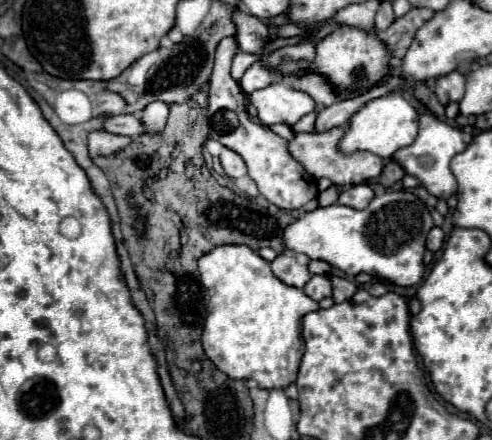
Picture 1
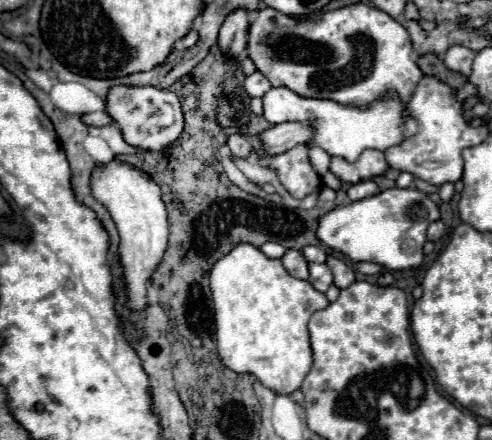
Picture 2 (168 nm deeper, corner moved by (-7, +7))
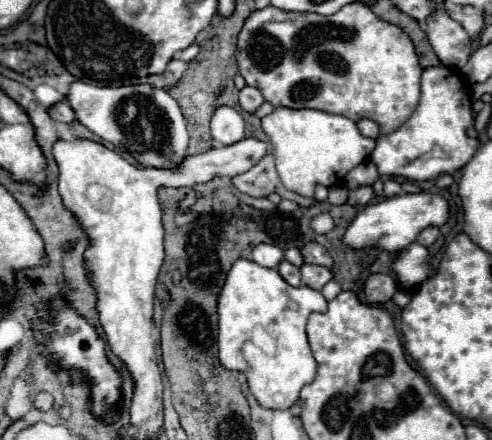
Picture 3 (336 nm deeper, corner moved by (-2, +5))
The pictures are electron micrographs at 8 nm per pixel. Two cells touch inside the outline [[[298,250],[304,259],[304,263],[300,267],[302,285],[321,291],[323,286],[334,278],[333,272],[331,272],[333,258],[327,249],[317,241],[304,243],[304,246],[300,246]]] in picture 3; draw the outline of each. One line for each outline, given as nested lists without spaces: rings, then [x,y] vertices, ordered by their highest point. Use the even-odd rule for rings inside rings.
[[[317,241],[304,243],[304,246],[300,246],[298,250],[306,264],[326,266],[330,269],[333,267],[333,258],[331,258],[327,249]]]
[[[306,264],[300,267],[302,285],[309,286],[312,290],[321,291],[323,286],[334,278],[333,272],[326,266]]]

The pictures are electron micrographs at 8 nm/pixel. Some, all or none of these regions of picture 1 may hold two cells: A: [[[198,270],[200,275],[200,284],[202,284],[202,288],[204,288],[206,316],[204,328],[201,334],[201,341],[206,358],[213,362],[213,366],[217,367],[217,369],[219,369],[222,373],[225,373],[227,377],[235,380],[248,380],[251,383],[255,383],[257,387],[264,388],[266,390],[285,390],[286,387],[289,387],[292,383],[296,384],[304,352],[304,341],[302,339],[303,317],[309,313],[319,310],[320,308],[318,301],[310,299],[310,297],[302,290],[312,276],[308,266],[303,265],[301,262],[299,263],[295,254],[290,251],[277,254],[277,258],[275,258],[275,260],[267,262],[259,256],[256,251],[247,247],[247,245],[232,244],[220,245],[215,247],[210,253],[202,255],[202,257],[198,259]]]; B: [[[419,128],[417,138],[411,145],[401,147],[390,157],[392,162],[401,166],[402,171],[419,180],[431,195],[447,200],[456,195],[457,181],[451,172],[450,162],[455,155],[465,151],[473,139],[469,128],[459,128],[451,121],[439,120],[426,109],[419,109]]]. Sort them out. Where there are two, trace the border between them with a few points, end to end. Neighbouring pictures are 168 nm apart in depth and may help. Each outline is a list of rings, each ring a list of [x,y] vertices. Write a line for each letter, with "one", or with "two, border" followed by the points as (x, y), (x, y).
A: two, border (270, 262), (270, 269), (278, 278), (286, 284), (296, 286), (301, 290)
B: one

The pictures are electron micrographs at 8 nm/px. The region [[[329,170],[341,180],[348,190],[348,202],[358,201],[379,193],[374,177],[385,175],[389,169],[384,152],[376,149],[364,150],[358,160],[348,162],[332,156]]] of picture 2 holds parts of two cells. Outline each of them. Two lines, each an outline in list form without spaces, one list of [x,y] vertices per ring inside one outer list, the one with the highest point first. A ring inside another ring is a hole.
[[[369,149],[364,150],[355,162],[348,162],[344,158],[332,156],[329,168],[346,187],[362,180],[371,180],[374,177],[385,175],[389,164],[384,152]]]
[[[374,179],[362,180],[356,184],[346,186],[345,190],[348,190],[348,199],[346,200],[348,200],[348,202],[358,201],[374,196],[374,194],[379,193],[378,187]]]

